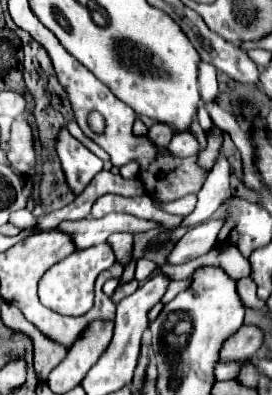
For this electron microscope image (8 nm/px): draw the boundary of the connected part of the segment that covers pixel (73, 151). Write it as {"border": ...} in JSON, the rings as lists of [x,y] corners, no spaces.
{"border":[[[67,130],[59,132],[57,154],[61,158],[69,186],[79,194],[99,170],[103,170],[103,160],[91,154],[79,140],[75,140]]]}

